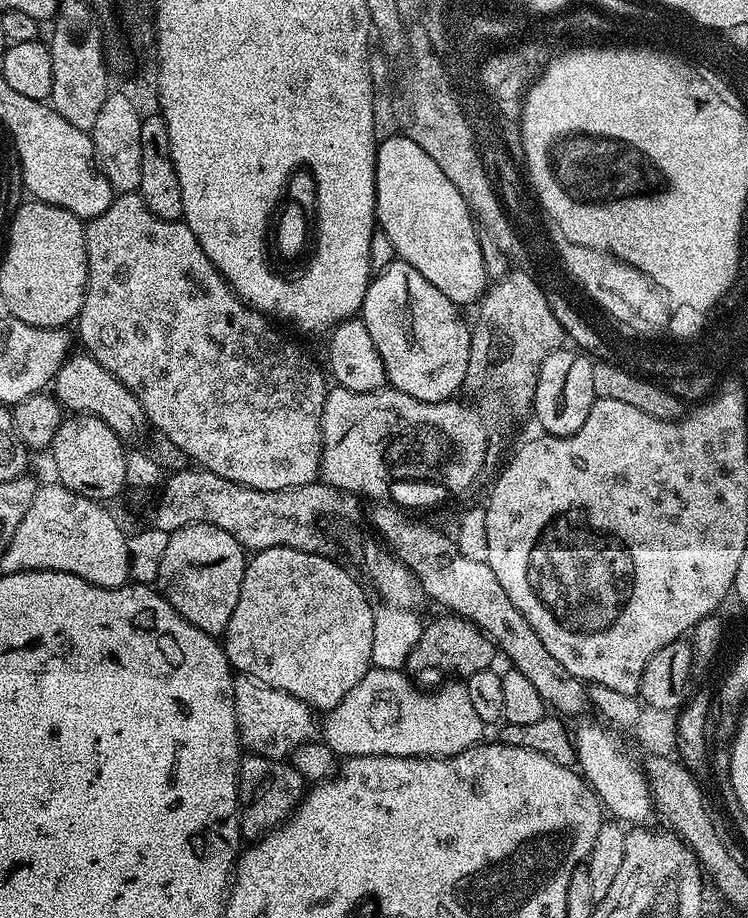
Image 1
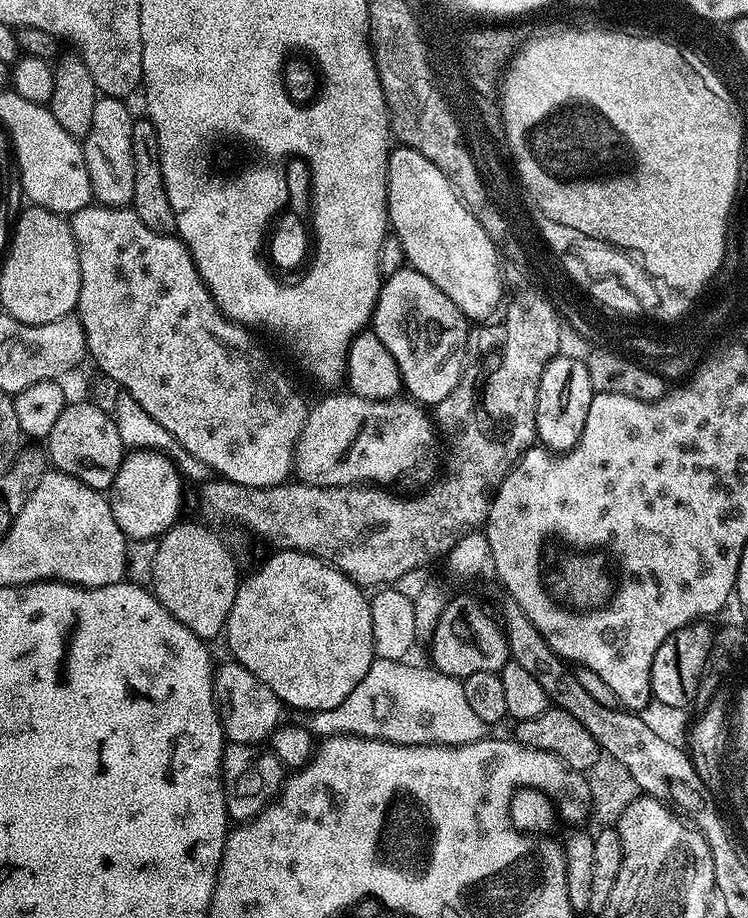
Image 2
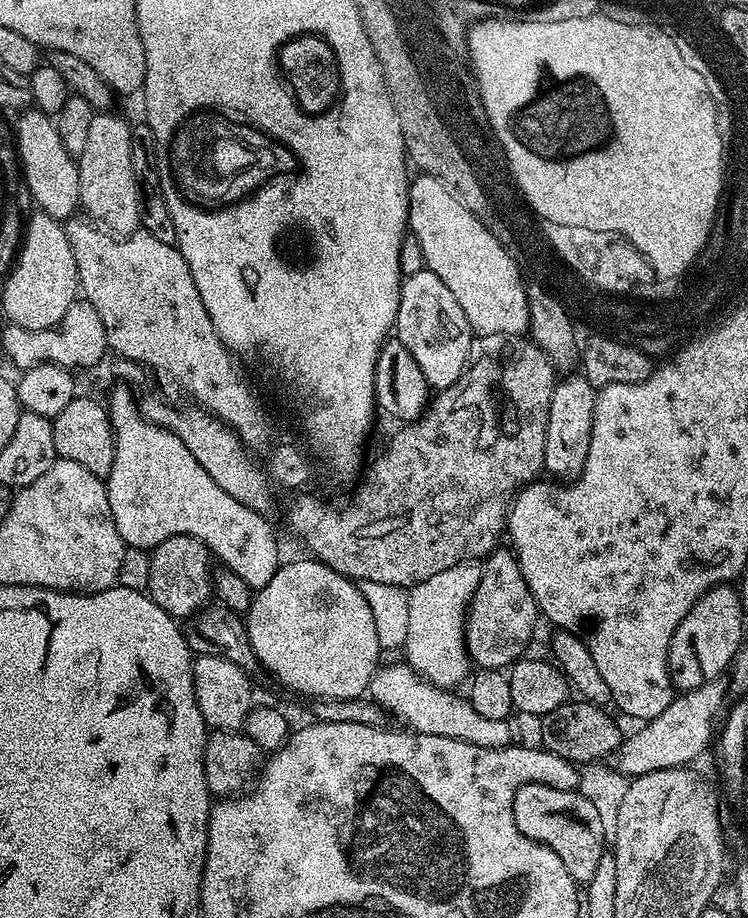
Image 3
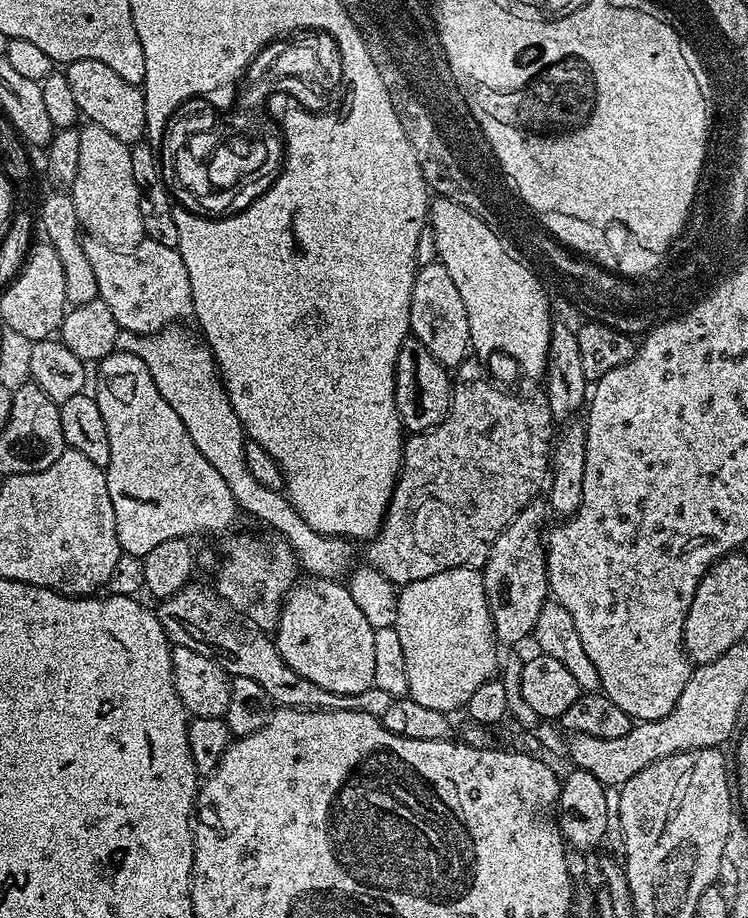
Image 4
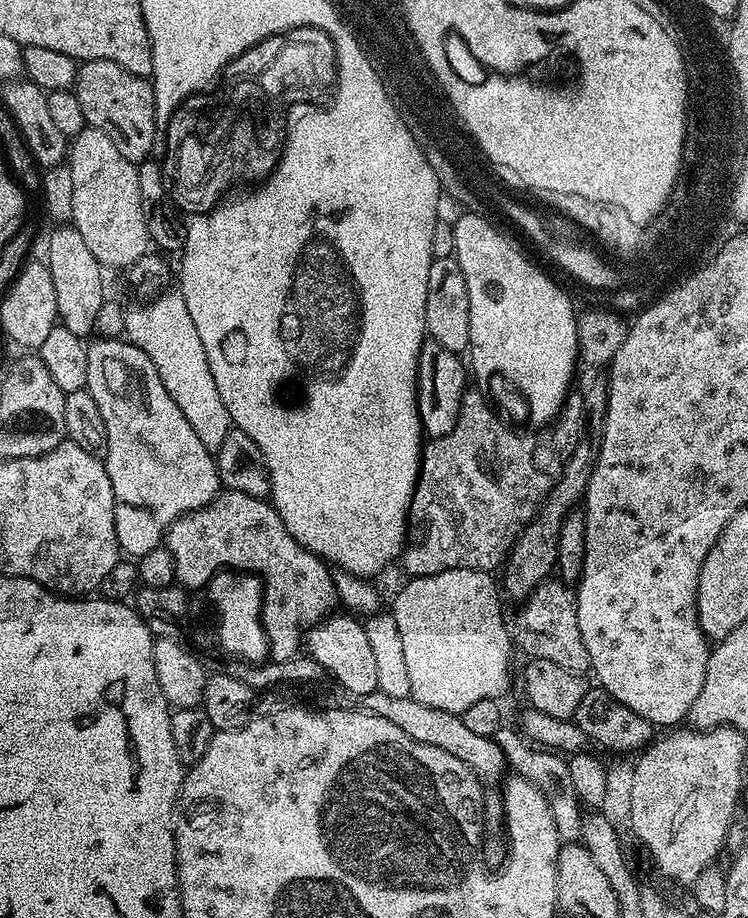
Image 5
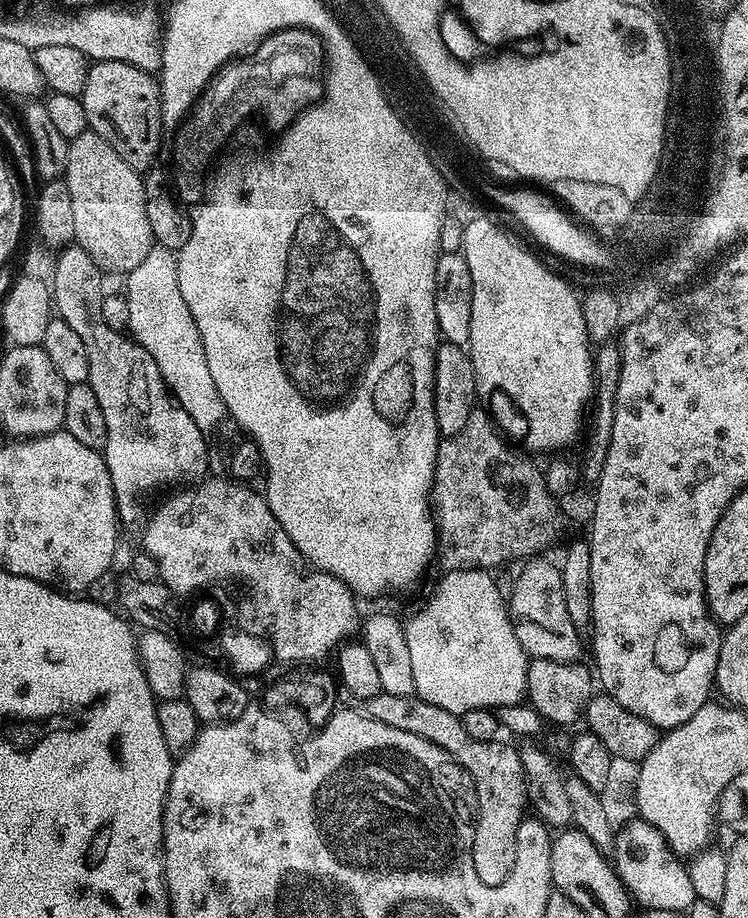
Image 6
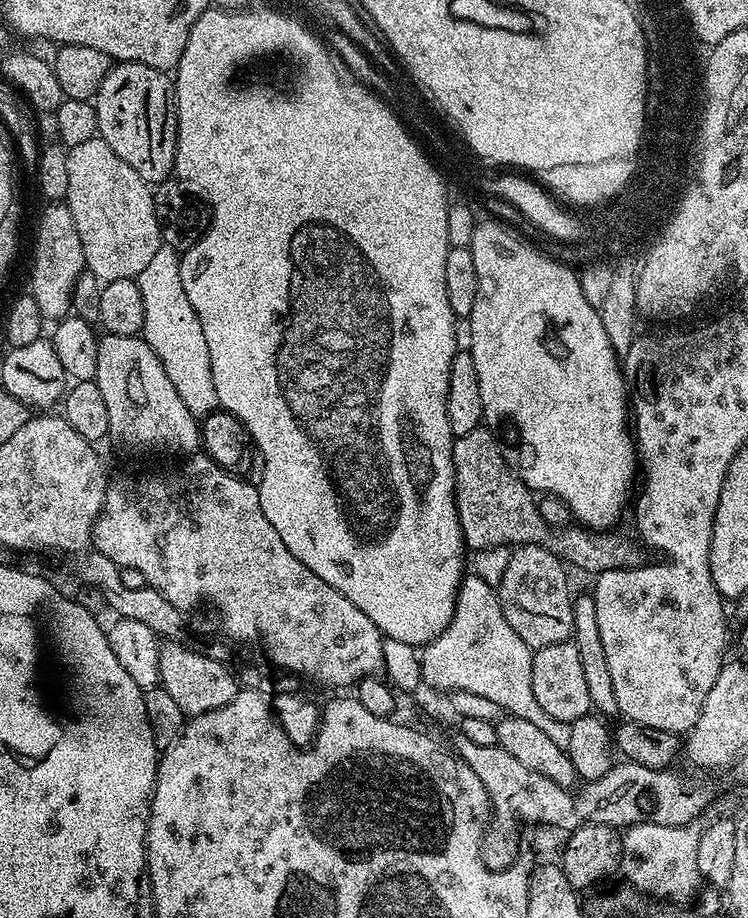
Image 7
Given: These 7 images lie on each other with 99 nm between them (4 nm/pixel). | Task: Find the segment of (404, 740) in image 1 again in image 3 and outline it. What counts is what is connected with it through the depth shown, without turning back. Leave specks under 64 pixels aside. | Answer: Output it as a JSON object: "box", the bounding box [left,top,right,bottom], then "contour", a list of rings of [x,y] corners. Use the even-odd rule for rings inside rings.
{"box":[369,663,512,749],"contour":[[[407,663],[383,665],[377,669],[369,684],[369,697],[392,713],[415,732],[436,737],[452,737],[468,741],[484,749],[507,748],[512,743],[512,728],[508,720],[485,718],[470,706],[467,697],[455,691],[435,687],[418,675]]]}

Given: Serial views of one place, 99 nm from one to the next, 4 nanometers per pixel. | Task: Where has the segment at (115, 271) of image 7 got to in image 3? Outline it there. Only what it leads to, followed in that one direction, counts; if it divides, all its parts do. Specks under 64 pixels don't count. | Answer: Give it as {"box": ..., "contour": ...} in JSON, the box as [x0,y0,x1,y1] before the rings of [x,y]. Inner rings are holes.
{"box":[78,110,141,238],"contour":[[[100,110],[93,115],[90,130],[86,137],[86,150],[78,158],[78,178],[80,179],[80,208],[97,225],[103,226],[109,233],[123,238],[140,228],[140,198],[141,185],[136,185],[138,174],[130,158],[130,138],[132,137],[132,124],[124,121],[122,117],[115,116],[115,111]]]}

